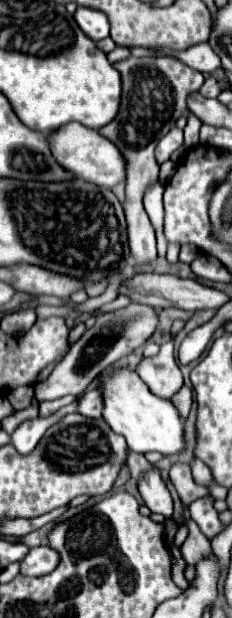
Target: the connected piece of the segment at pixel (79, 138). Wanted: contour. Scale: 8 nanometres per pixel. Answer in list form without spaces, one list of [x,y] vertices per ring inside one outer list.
[[[76,124],[64,126],[64,130],[56,130],[56,134],[50,136],[50,150],[52,156],[60,162],[60,166],[64,166],[64,170],[96,186],[112,188],[118,182],[124,182],[126,178],[126,162],[122,154],[98,130],[84,130],[84,126],[76,126]]]

